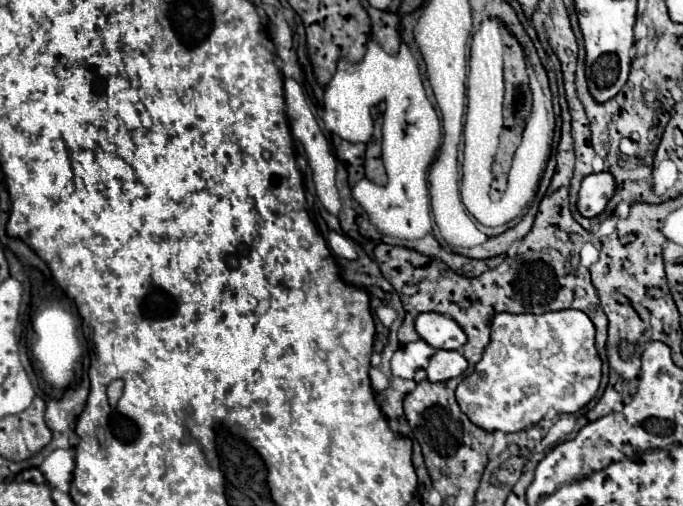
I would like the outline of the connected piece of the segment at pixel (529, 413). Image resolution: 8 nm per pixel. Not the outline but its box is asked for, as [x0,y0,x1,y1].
[456,310,602,432]

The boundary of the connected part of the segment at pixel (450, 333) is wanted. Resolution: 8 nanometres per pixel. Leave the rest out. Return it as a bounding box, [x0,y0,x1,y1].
[416,312,466,350]

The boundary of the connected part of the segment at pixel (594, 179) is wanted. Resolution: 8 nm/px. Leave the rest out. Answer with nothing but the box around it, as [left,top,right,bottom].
[576,172,616,218]

